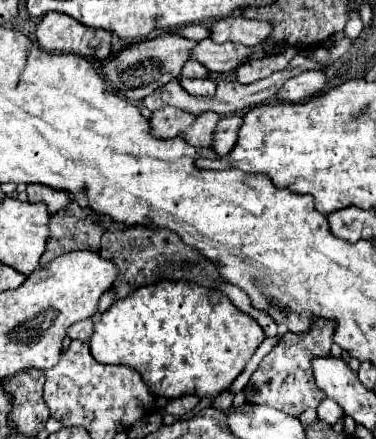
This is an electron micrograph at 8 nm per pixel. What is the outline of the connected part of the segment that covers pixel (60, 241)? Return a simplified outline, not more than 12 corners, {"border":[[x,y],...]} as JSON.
{"border":[[75,197],[51,215],[39,267],[77,249],[99,249],[113,223]]}

